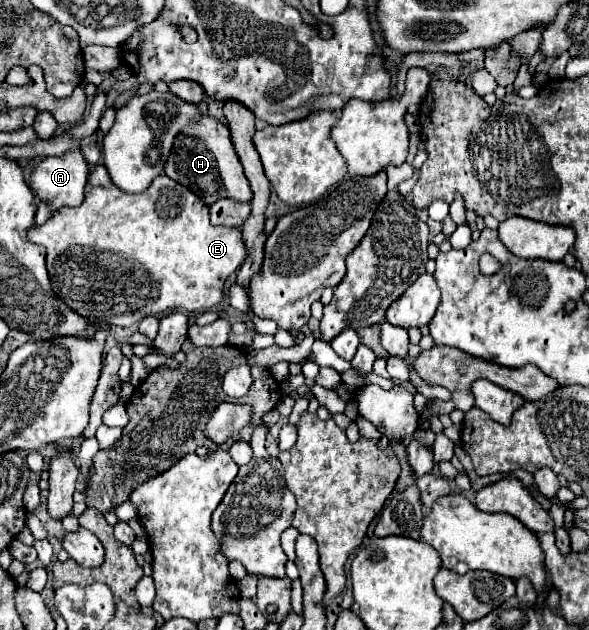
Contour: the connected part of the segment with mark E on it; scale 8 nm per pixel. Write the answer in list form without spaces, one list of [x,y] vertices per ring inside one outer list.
[[[104,164],[92,168],[82,206],[60,208],[46,224],[34,224],[28,230],[28,240],[46,248],[46,268],[54,294],[76,314],[100,326],[132,326],[144,316],[180,308],[192,314],[202,312],[202,308],[208,310],[222,302],[226,278],[246,256],[242,232],[238,228],[212,226],[208,206],[182,184],[160,174],[146,192],[124,194],[108,178]]]

